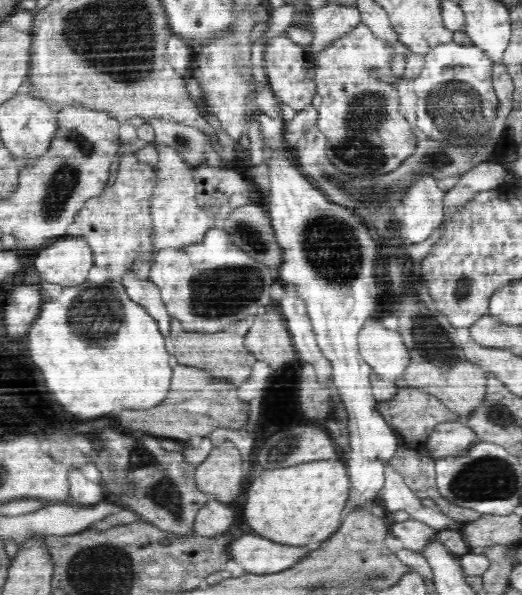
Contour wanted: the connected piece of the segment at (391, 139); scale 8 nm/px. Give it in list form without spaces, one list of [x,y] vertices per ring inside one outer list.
[[[363,21],[317,53],[311,53],[314,83],[317,84],[316,93],[321,96],[317,127],[326,137],[326,156],[335,168],[351,177],[371,179],[391,173],[415,151],[417,141],[414,140],[412,129],[405,117],[399,113],[397,87],[378,78],[385,75],[393,54],[395,53],[391,45],[379,39]]]

